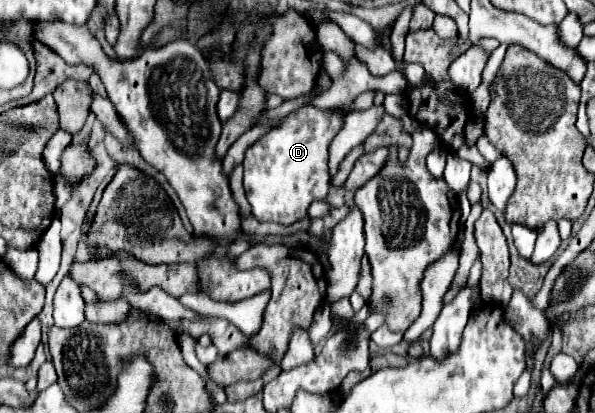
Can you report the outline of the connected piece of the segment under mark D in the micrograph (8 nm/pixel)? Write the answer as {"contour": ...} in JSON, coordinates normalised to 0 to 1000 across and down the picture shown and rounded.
{"contour":[[[524,252],[487,271],[471,291],[467,305],[454,310],[440,334],[434,334],[417,363],[410,383],[410,460],[413,479],[424,499],[424,523],[437,538],[467,538],[467,542],[494,542],[518,518],[518,499],[528,484],[545,484],[555,455],[555,407],[551,407],[551,358],[565,324],[578,305],[578,271],[571,262],[531,262]]]}

